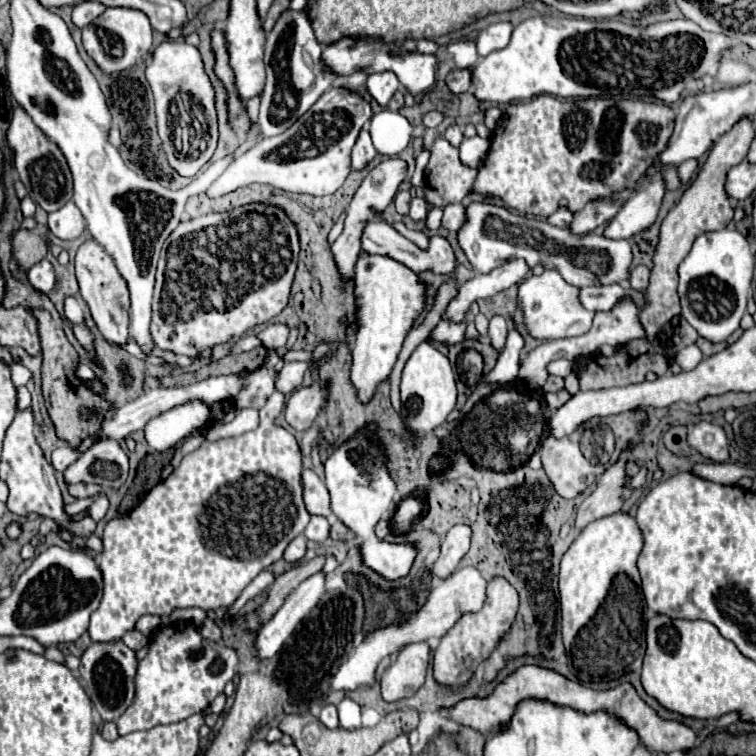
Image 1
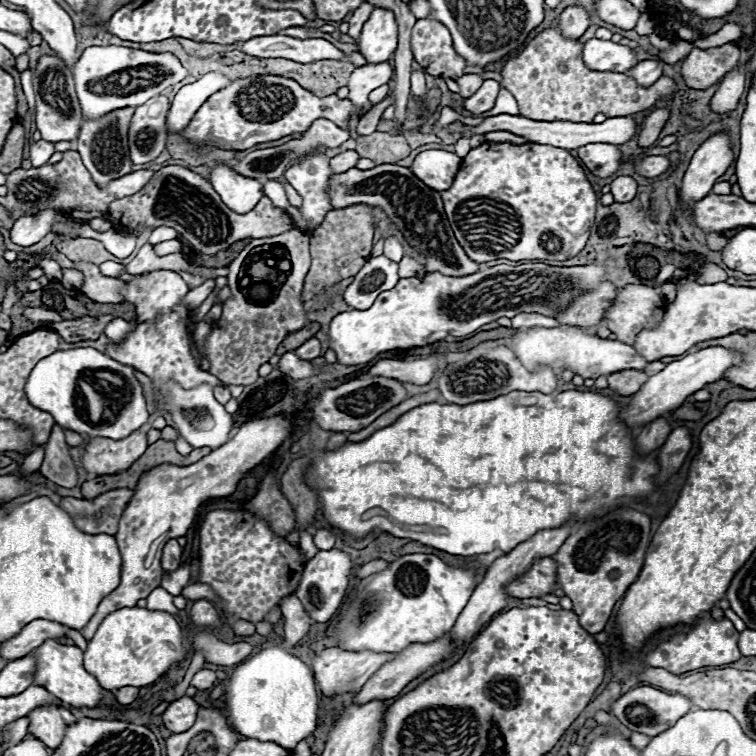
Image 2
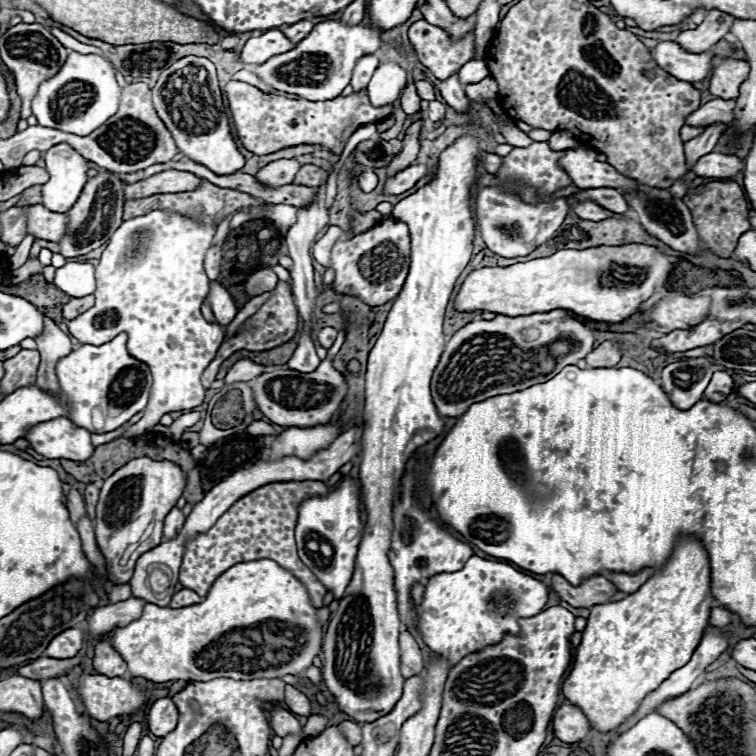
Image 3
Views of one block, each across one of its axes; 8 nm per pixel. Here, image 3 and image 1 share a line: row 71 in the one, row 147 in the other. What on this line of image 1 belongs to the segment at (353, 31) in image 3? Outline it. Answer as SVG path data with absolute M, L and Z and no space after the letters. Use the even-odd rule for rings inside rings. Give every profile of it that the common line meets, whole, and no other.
M334 86L328 92L324 92L316 100L316 104L302 118L298 118L296 124L292 124L286 132L282 132L280 136L274 136L274 138L262 138L254 148L250 148L246 154L236 158L226 168L226 172L208 188L208 196L216 198L216 196L228 194L240 186L252 184L252 182L266 182L266 184L272 184L276 188L288 190L288 192L304 192L304 194L314 194L314 196L334 194L344 184L346 176L350 174L350 150L356 144L358 134L364 128L364 124L368 124L370 120L372 120L370 102L366 102L354 90Z

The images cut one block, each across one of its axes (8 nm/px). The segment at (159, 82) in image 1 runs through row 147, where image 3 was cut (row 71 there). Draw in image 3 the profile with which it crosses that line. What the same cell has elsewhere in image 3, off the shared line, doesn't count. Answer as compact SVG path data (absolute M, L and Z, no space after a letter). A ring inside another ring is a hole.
M184 56L164 68L156 86L152 88L152 100L160 120L172 132L176 146L184 156L198 164L204 164L216 174L234 174L244 166L246 158L238 152L232 138L230 122L224 112L224 100L216 78L216 68L208 58Z

